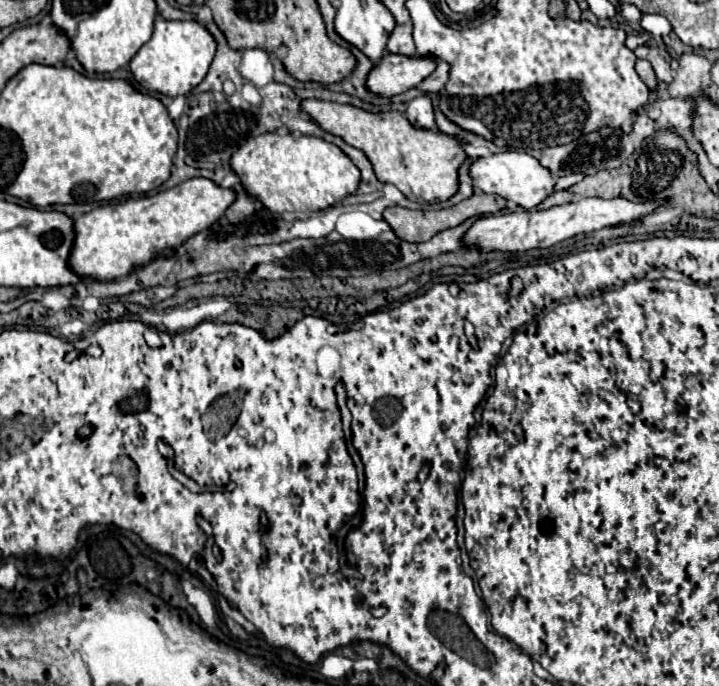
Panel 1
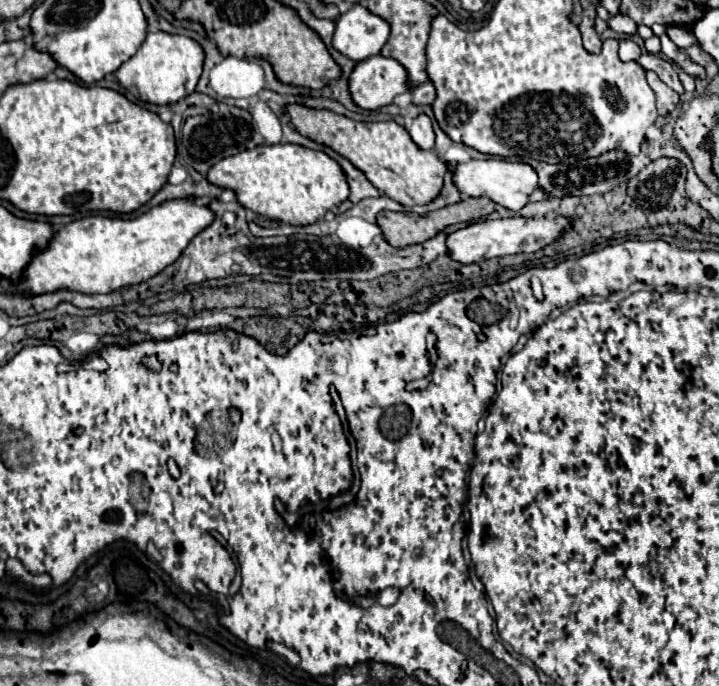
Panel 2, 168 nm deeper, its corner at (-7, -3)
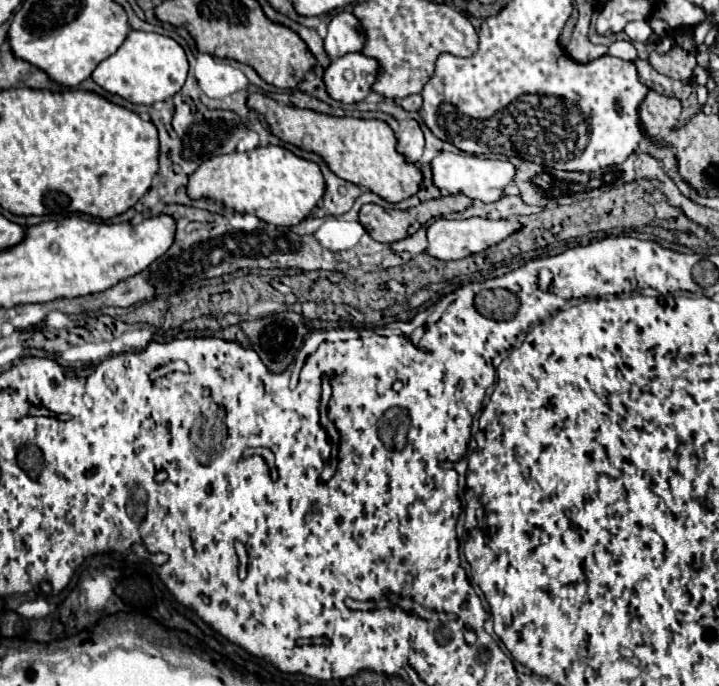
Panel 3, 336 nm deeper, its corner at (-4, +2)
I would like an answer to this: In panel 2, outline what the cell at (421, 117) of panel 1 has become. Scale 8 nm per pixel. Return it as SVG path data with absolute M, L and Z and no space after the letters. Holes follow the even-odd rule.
M420 114L418 118L414 118L414 124L408 132L410 132L410 138L416 142L418 148L422 148L422 150L432 150L434 148L432 120L426 114Z

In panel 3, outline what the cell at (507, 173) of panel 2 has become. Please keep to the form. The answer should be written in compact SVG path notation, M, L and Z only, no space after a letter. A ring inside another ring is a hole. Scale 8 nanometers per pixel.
M441 153L431 161L433 167L433 183L441 191L449 193L463 193L471 199L479 199L485 203L493 203L505 195L505 187L513 181L515 177L515 165L509 161L499 161L499 159L485 159L477 155L467 155L467 153Z

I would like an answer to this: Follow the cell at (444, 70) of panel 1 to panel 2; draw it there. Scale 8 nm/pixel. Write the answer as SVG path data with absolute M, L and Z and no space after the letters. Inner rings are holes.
M430 80L412 90L412 104L432 104L434 98L436 98L436 92L434 92L434 86Z

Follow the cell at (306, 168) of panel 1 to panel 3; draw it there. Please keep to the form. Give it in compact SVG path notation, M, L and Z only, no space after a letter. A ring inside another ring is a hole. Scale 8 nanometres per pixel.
M281 145L255 147L245 153L227 153L211 157L189 175L187 193L191 199L213 199L239 211L251 213L261 221L281 227L301 223L325 195L325 179L319 165L311 159L297 157Z

